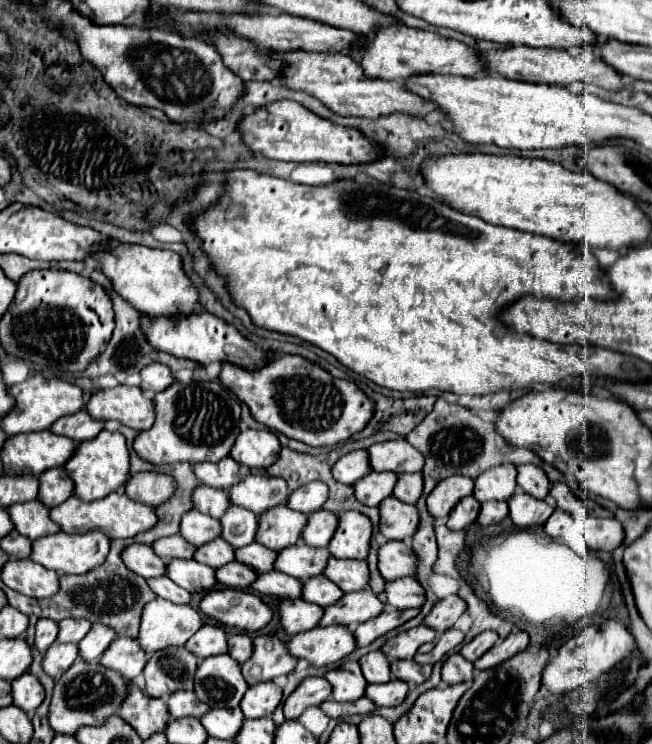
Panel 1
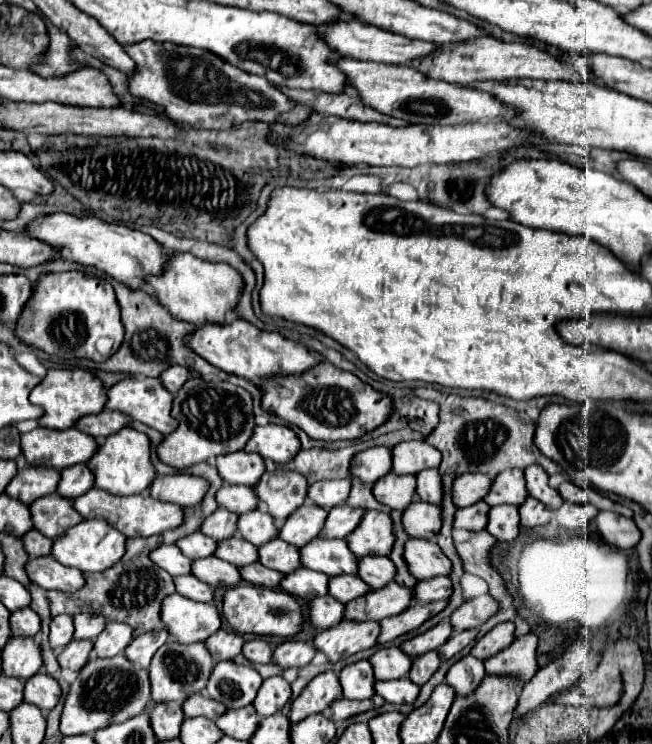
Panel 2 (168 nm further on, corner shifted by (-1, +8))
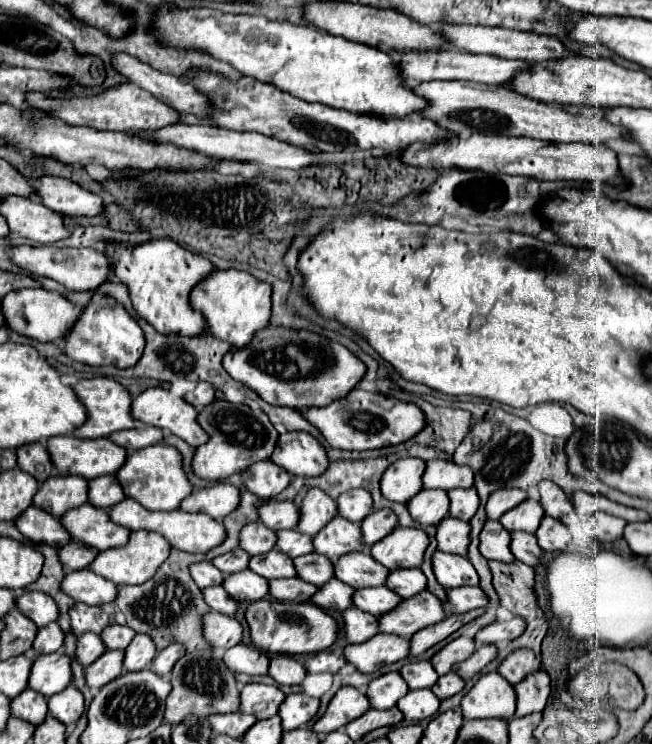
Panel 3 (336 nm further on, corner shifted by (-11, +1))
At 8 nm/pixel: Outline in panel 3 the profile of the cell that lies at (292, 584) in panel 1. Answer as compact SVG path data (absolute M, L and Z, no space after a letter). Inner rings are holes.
M331 579L327 585L323 585L313 597L311 601L315 605L319 605L321 609L331 609L331 611L343 611L349 609L353 605L353 589L349 585L345 585L339 579Z

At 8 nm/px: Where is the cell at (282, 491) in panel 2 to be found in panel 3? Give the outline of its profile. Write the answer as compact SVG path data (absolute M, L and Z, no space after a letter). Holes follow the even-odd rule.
M309 489L299 507L301 519L297 531L311 537L315 537L315 533L319 533L319 529L323 529L323 525L327 525L327 521L331 521L337 515L335 499L327 497L321 489Z

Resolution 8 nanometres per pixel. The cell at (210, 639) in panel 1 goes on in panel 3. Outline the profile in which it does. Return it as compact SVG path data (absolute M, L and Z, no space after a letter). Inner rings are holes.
M243 643L225 651L223 661L233 673L267 675L267 669L269 669L269 655L265 655L263 651L255 647L247 647Z

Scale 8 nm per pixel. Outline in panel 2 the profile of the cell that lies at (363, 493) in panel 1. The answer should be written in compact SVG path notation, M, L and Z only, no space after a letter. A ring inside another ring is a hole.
M393 472L385 474L381 482L373 484L373 496L395 510L405 510L413 502L415 494L415 476L397 476Z

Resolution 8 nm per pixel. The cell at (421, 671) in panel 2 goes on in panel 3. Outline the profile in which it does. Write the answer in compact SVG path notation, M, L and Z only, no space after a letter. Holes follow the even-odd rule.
M447 673L443 677L439 677L439 681L431 687L431 691L443 701L443 699L449 699L453 695L457 695L461 689L465 687L465 681L457 675L457 673Z

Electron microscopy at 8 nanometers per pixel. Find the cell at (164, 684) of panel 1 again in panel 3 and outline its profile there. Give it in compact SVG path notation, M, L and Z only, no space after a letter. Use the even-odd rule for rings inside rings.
M211 649L187 653L177 661L171 673L173 691L167 697L165 721L179 725L187 715L209 717L215 713L237 713L239 711L239 687L235 675L227 669L223 659L217 659Z

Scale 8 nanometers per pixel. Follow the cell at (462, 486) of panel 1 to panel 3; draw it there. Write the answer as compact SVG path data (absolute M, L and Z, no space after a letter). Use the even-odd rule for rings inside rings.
M499 489L499 491L491 493L491 497L487 501L487 515L489 515L489 519L499 519L503 513L507 513L507 509L521 505L527 499L529 499L529 495L521 489Z

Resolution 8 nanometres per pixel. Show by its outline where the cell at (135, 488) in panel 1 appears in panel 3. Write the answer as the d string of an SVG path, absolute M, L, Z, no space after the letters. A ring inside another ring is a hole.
M217 483L209 489L197 489L191 493L183 503L183 511L191 513L205 513L213 519L223 519L231 511L235 511L241 503L241 491L235 485L229 483Z

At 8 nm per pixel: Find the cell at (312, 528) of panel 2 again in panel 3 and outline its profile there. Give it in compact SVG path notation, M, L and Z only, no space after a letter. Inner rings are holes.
M339 515L315 535L313 545L315 545L315 553L327 555L333 561L337 561L347 553L367 549L367 545L363 545L361 541L361 525L351 523Z

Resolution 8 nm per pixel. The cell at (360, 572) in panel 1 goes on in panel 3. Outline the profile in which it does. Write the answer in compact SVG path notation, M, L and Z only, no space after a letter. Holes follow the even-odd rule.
M397 569L391 571L387 579L387 587L397 595L401 595L403 599L409 599L421 593L423 589L427 589L427 579L421 569Z

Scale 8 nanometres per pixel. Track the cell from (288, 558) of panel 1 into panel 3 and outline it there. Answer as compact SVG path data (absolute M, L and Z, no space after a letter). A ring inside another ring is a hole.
M347 553L335 563L335 577L353 589L385 585L389 573L391 571L369 553Z

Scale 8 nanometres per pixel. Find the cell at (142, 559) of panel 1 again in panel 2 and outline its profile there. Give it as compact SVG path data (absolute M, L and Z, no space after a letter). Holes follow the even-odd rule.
M167 544L153 548L149 552L149 560L155 562L157 566L161 566L163 570L167 570L171 576L189 574L189 568L191 568L191 560L187 556L183 556L177 546L167 546Z

